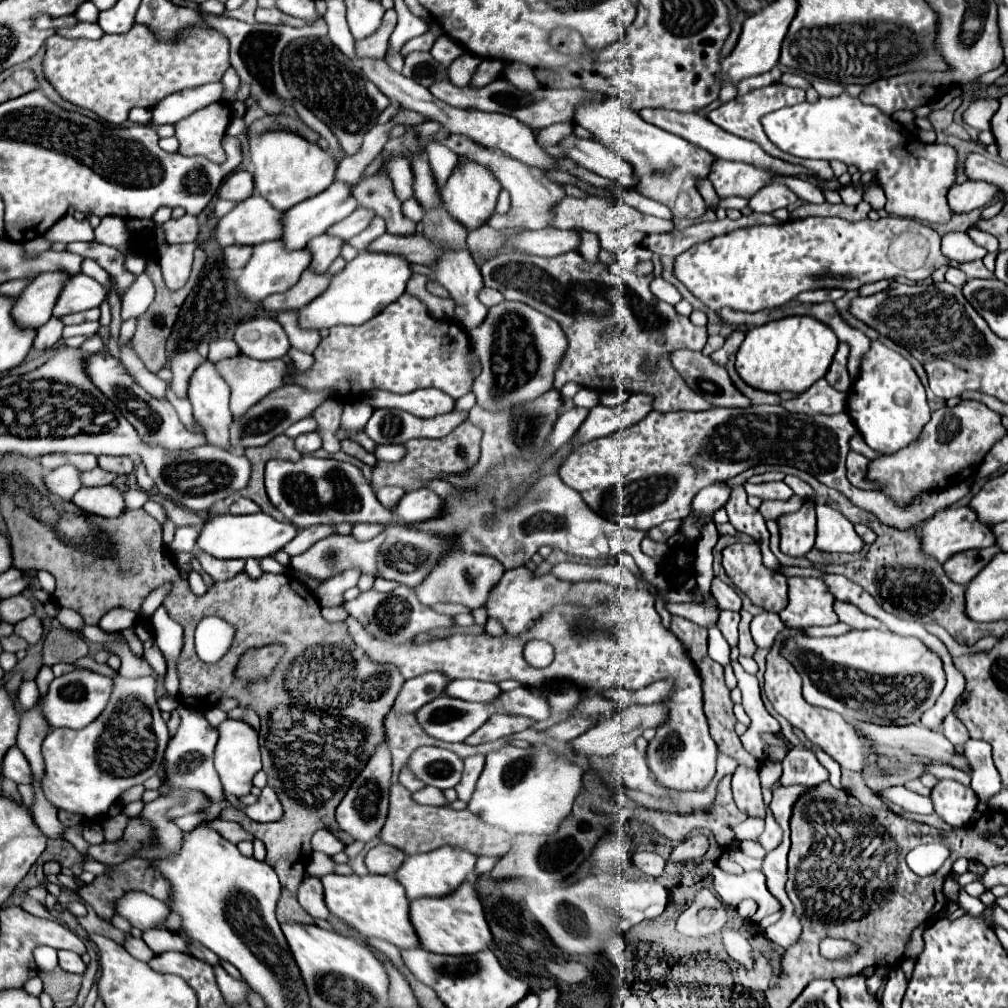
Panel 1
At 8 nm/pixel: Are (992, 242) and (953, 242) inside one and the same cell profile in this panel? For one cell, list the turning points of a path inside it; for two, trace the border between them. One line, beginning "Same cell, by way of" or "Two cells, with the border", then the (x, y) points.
Two cells, with the border (966, 232), (972, 238), (972, 241), (974, 241), (974, 243), (977, 243), (978, 245), (985, 247), (989, 252)

